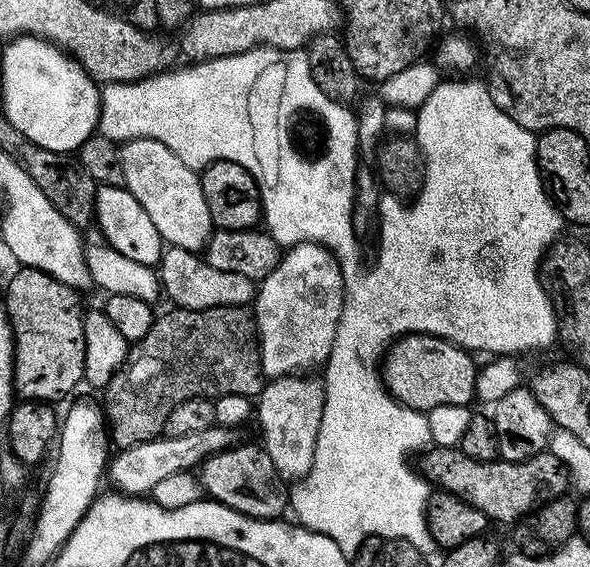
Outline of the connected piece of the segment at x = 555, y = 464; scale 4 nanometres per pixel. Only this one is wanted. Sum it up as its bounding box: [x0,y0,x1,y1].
[420,446,572,524]

